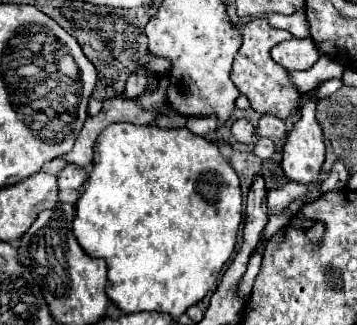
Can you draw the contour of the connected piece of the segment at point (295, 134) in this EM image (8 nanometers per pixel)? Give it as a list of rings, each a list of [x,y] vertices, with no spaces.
[[[307,101],[293,129],[285,137],[281,167],[289,181],[313,183],[319,177],[323,159],[325,159],[323,129],[315,117],[315,103]]]

